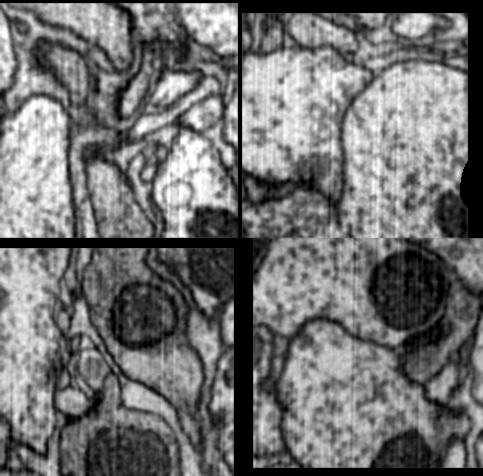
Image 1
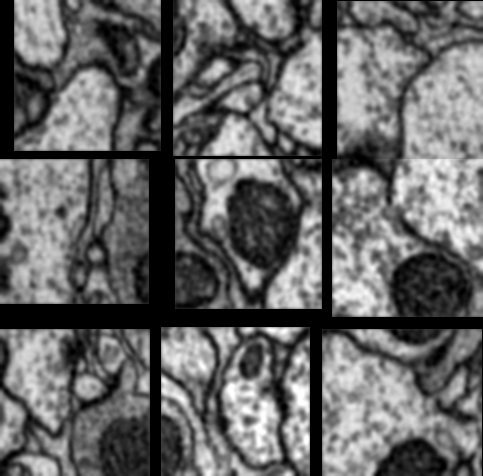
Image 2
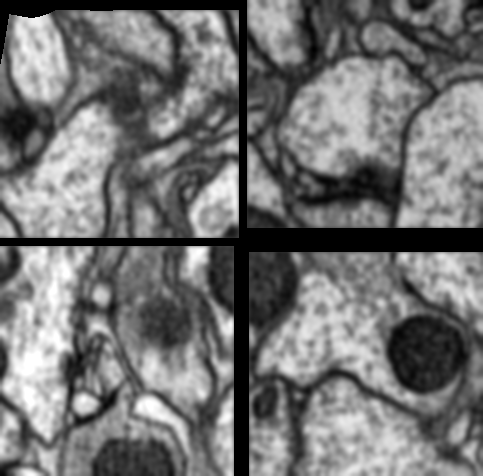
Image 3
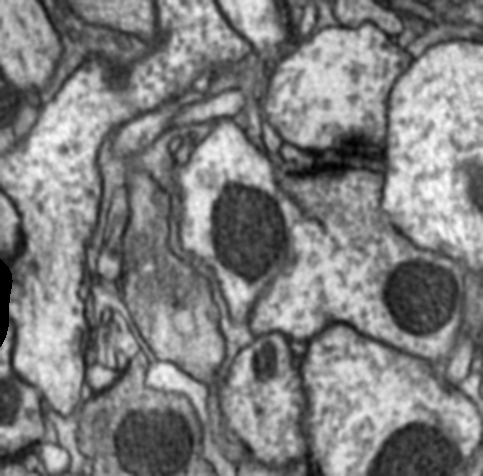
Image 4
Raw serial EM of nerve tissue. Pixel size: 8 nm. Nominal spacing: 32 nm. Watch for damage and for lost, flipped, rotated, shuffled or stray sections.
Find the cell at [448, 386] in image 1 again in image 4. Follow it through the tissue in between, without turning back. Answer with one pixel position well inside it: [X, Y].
[459, 367]

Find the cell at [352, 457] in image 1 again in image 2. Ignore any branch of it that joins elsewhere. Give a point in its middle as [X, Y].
[378, 449]

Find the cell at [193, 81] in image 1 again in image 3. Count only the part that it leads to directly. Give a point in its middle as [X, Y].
[214, 120]

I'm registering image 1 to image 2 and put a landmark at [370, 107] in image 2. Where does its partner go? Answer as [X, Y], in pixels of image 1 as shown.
[312, 128]

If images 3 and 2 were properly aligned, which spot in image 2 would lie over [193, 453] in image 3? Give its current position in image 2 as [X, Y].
[198, 426]

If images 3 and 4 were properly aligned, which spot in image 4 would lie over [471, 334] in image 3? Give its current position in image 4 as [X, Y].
[464, 272]

